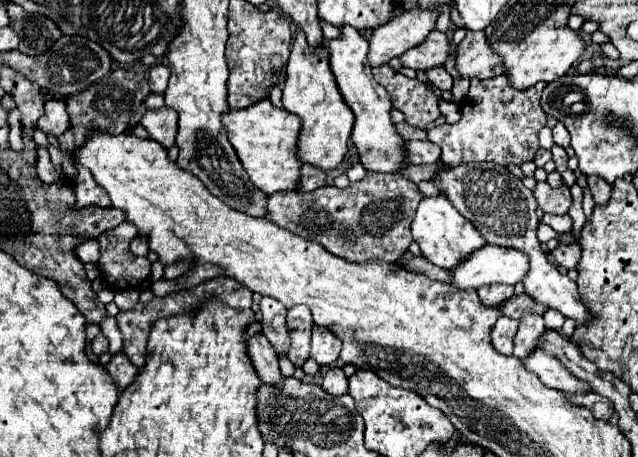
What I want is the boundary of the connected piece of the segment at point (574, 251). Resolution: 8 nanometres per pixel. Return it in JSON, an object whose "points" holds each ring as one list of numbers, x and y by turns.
{"points":[[558,244,558,248,552,250,554,260,556,260,560,266,564,266,566,270,576,268,576,264,578,264,578,260,580,260,580,254,582,254,582,250,580,250,578,244]]}

